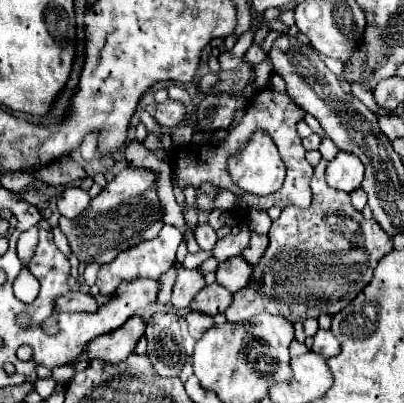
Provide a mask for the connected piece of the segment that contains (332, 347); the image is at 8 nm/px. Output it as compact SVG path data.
M320 329L320 331L314 335L312 351L320 353L320 355L324 355L324 357L328 359L328 357L334 357L334 355L340 353L340 343L336 341L336 337L334 337L330 331Z

